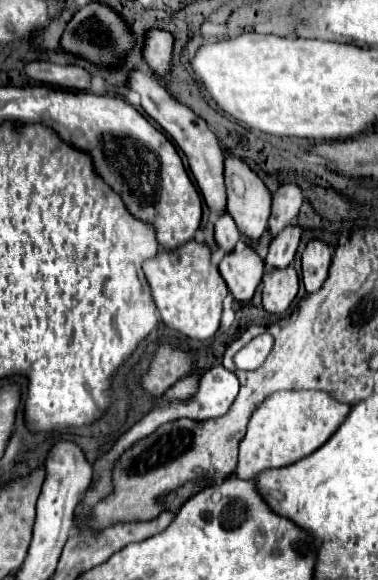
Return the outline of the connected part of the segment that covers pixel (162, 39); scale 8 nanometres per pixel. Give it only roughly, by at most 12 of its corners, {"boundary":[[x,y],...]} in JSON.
{"boundary":[[145,31],[141,55],[159,77],[171,73],[175,37]]}

